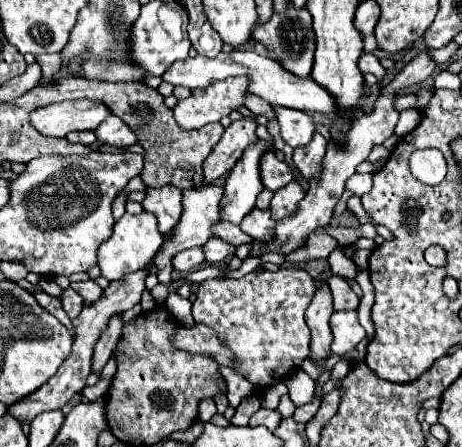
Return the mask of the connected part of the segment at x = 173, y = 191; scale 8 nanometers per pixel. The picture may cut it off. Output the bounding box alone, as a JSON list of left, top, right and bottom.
[143,185,181,235]

